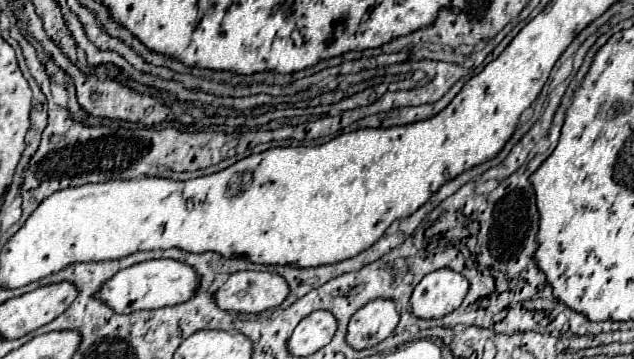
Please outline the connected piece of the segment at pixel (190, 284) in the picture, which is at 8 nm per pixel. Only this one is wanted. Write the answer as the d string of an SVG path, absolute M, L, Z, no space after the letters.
M157 259L157 261L143 261L133 267L117 271L101 289L95 293L99 301L105 301L115 313L133 313L141 309L159 309L167 305L177 305L193 297L197 289L197 273L179 261L173 259Z

